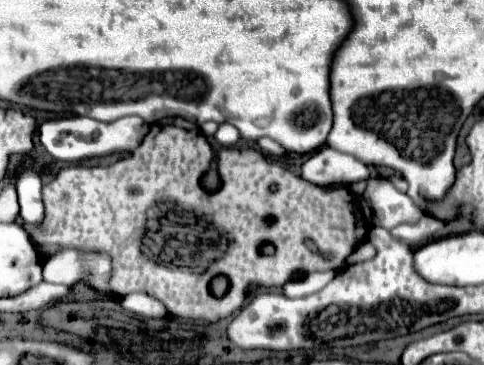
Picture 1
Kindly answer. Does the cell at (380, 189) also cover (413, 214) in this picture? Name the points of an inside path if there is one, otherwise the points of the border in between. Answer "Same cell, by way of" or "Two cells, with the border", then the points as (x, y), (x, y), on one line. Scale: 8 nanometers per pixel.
Same cell, by way of (406, 202)

